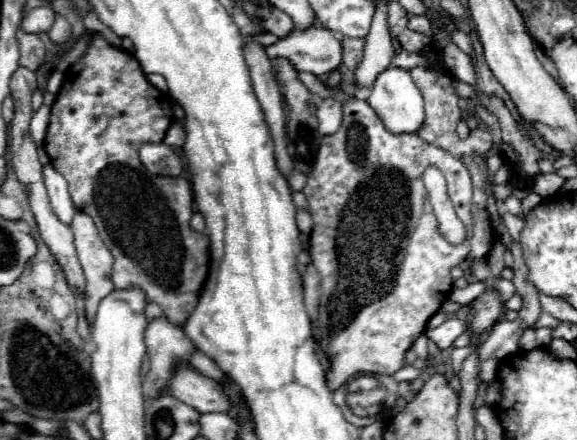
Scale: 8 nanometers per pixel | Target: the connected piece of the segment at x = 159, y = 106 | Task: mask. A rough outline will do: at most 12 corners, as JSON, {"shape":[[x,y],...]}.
{"shape":[[101,34],[45,150],[115,260],[181,328],[211,260],[191,184],[139,148],[171,98]]}

